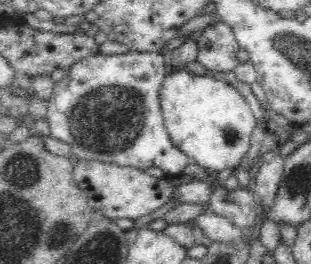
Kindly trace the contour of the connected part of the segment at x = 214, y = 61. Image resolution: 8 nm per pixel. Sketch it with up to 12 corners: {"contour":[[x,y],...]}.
{"contour":[[221,20],[200,30],[196,61],[210,72],[239,64],[232,29]]}

